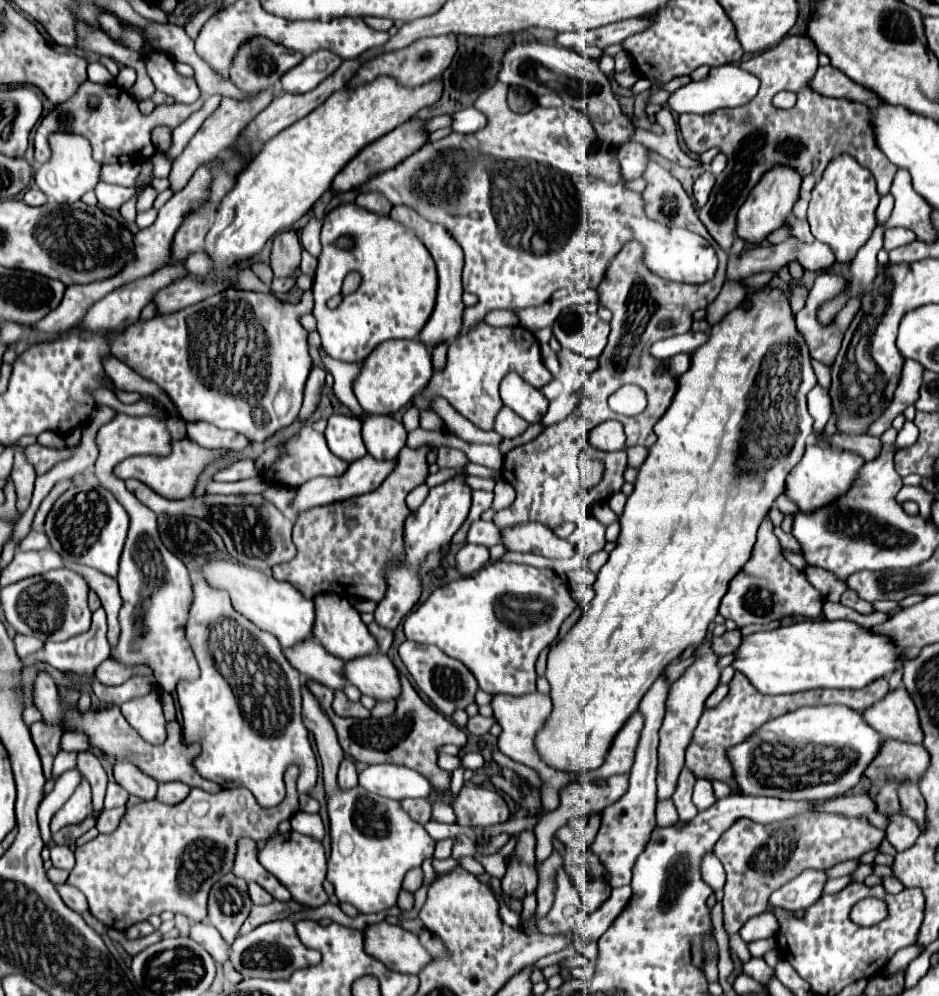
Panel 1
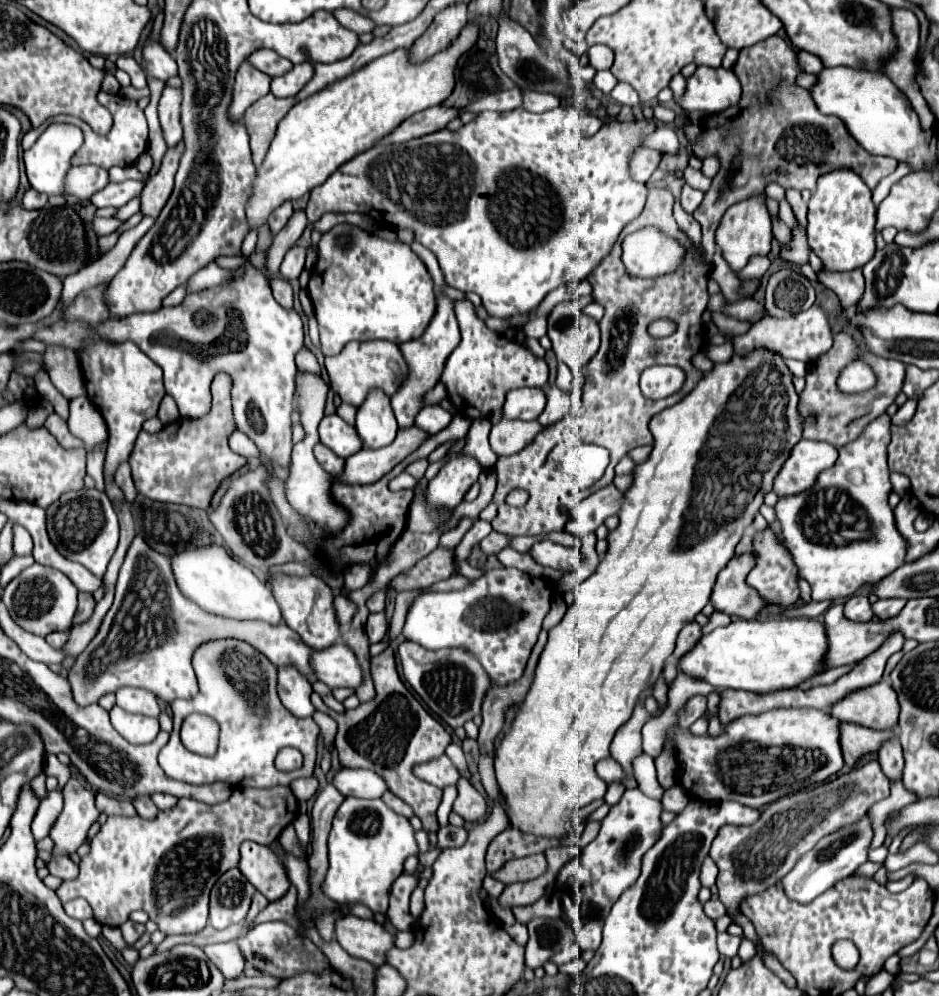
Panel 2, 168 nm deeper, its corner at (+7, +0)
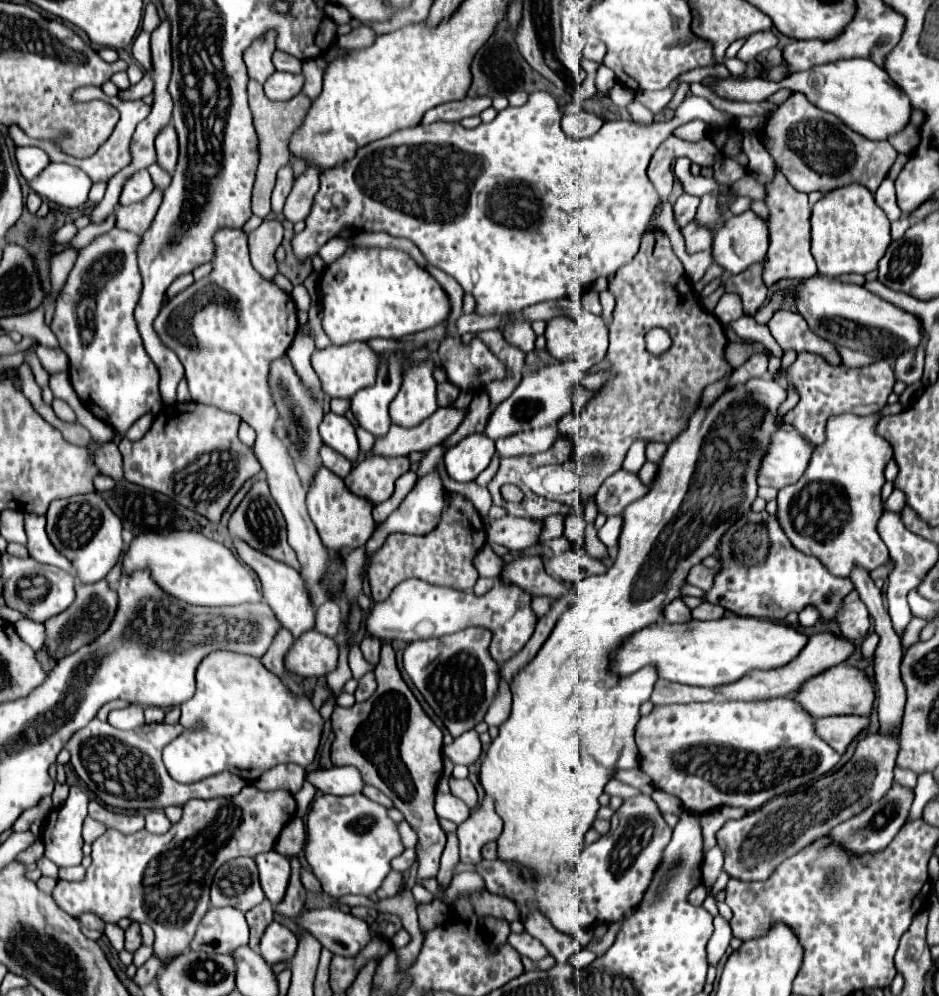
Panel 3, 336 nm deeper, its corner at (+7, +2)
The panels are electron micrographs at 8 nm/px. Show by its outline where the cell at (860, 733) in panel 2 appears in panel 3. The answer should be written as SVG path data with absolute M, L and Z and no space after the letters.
M826 716L816 718L816 728L820 736L834 748L838 754L844 754L848 744L868 728L870 720L862 716Z

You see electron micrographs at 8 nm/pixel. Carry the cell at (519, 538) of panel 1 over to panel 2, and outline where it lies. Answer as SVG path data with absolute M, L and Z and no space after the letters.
M548 540L534 544L532 550L530 550L530 556L538 564L560 570L560 572L570 572L570 570L574 570L576 566L582 564L582 552L580 550L566 548L566 546L548 542Z

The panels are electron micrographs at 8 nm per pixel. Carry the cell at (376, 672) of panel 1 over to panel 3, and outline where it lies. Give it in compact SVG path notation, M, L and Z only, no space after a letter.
M310 630L294 642L290 656L286 656L286 666L292 674L304 678L328 676L338 666L338 644L332 638Z

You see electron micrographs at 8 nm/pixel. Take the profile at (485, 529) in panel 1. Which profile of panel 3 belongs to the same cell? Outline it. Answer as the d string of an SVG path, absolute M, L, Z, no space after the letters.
M550 516L542 522L542 532L538 536L538 542L548 542L554 538L560 538L564 534L564 518L562 516Z

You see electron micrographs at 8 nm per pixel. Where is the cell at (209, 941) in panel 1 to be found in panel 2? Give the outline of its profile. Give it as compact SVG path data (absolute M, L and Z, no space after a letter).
M222 942L222 944L212 944L204 948L204 954L220 968L220 972L232 980L242 976L246 960L242 958L242 952L238 950L236 942Z

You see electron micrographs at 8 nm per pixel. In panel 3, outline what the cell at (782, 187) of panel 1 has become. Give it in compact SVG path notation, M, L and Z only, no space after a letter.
M752 210L742 212L738 216L730 216L722 228L714 234L714 260L716 264L720 264L728 274L740 274L744 272L748 266L758 264L766 258L768 252L768 222L764 218L760 218L758 214L754 214Z

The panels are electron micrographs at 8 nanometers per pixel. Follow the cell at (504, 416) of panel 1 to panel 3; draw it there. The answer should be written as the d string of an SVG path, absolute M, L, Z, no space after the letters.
M544 426L528 432L518 432L506 438L496 440L496 452L500 456L518 456L518 454L538 454L548 450L558 436L556 426Z

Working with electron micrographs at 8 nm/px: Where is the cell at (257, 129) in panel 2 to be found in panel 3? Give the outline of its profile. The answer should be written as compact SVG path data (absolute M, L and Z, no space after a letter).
M252 80L248 82L248 100L250 100L250 110L254 116L254 128L258 134L258 172L256 172L256 182L254 182L254 192L252 192L252 214L266 218L270 214L270 194L274 190L276 174L280 168L284 168L290 162L290 154L286 152L286 144L294 128L302 122L302 116L306 114L306 108L310 108L310 98L306 94L298 94L292 100L286 102L274 102L268 100L262 86L254 84Z

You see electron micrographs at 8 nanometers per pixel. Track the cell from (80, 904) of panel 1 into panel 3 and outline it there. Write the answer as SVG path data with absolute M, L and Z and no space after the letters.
M84 912L84 914L80 914L80 916L78 916L78 922L80 922L82 926L86 926L86 928L94 928L94 930L102 930L102 928L104 928L104 922L102 922L96 914L92 914L92 912Z

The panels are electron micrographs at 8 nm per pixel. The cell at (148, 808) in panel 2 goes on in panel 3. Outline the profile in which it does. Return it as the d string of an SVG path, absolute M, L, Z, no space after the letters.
M148 810L146 812L146 830L154 832L154 834L162 834L170 828L170 820L166 818L164 810Z

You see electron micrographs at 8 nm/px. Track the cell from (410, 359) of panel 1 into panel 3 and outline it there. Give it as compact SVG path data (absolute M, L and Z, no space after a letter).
M344 344L344 346L328 346L322 352L314 352L312 356L314 370L322 380L322 388L330 398L352 398L358 390L374 386L378 376L380 358L368 344Z

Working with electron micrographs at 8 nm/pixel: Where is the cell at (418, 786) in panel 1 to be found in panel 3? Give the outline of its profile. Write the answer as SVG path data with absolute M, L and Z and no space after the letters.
M332 766L328 770L316 770L306 776L324 794L358 794L366 786L362 774L354 766Z

